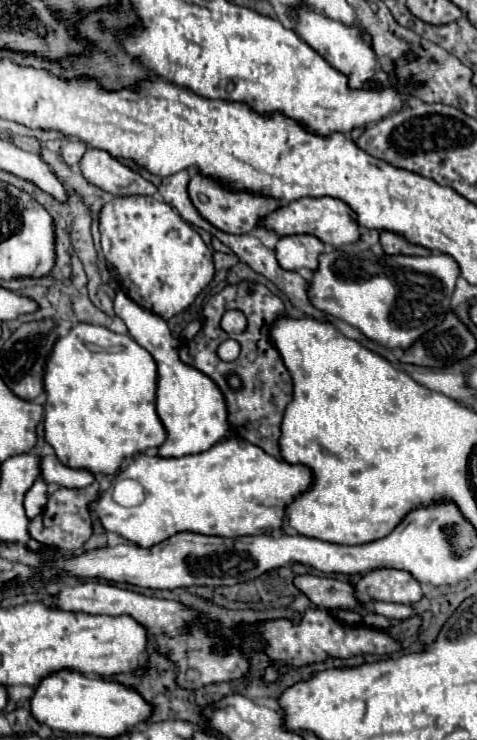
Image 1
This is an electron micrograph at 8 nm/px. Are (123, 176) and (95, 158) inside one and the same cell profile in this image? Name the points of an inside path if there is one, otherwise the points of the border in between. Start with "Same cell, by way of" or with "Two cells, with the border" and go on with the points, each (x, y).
Same cell, by way of (122, 181), (93, 170)

